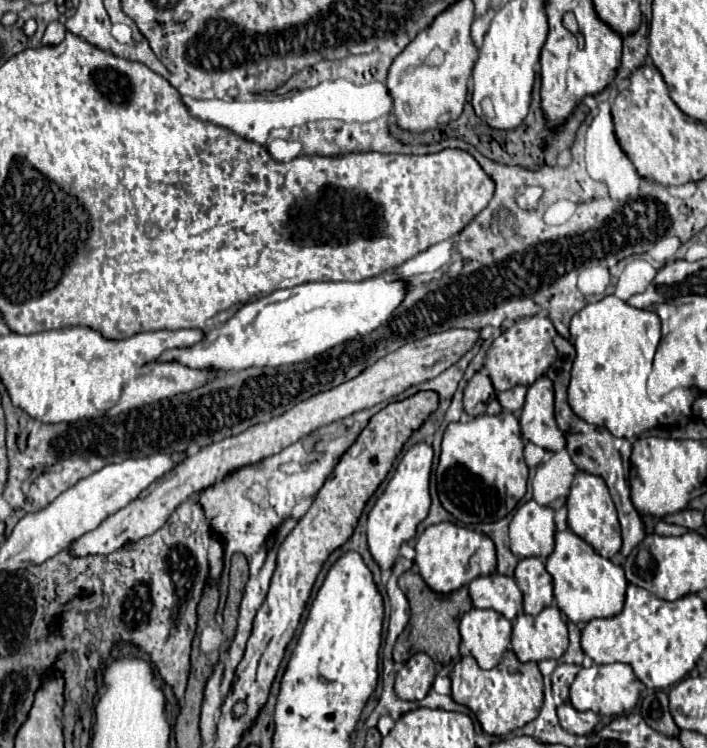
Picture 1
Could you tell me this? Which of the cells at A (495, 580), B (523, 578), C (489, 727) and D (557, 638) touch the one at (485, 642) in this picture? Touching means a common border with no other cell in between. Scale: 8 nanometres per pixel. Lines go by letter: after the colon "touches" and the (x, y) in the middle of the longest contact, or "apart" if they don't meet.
A: touches (495, 611)
B: apart
C: touches (492, 667)
D: touches (510, 635)

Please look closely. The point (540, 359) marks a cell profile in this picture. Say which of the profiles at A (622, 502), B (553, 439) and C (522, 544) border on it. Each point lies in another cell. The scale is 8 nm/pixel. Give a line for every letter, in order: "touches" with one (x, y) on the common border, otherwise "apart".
A: touches (557, 354)
B: touches (535, 380)
C: apart

